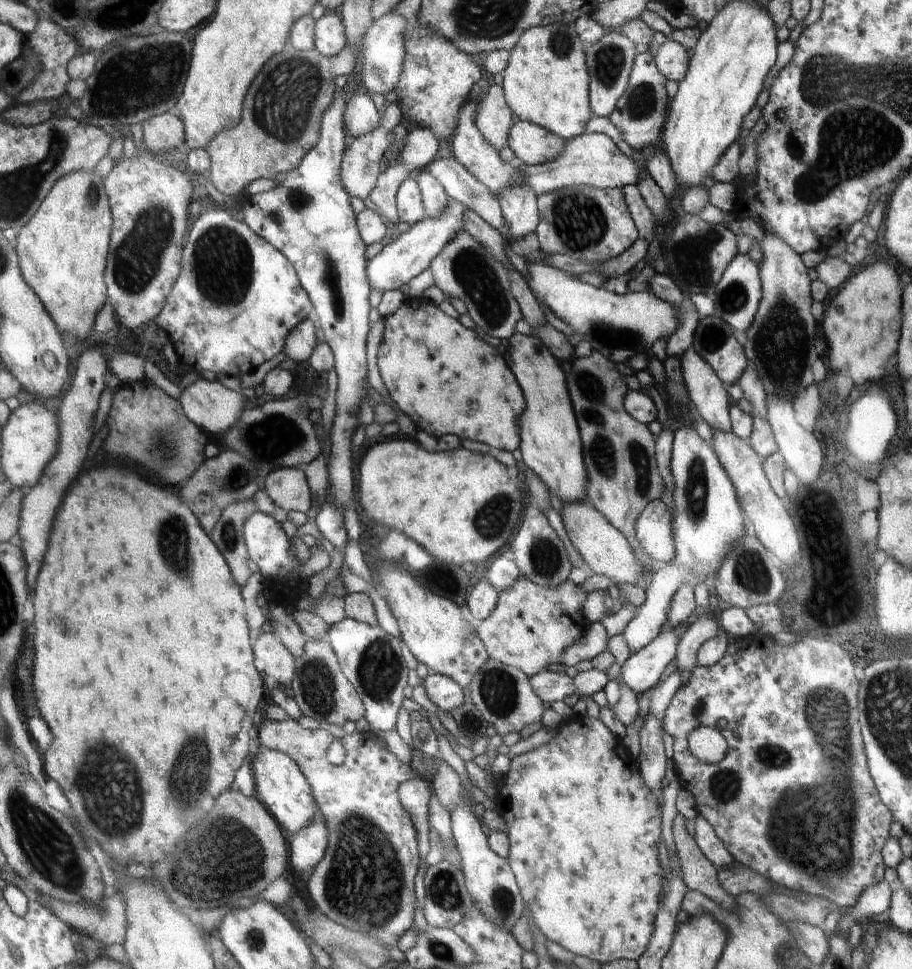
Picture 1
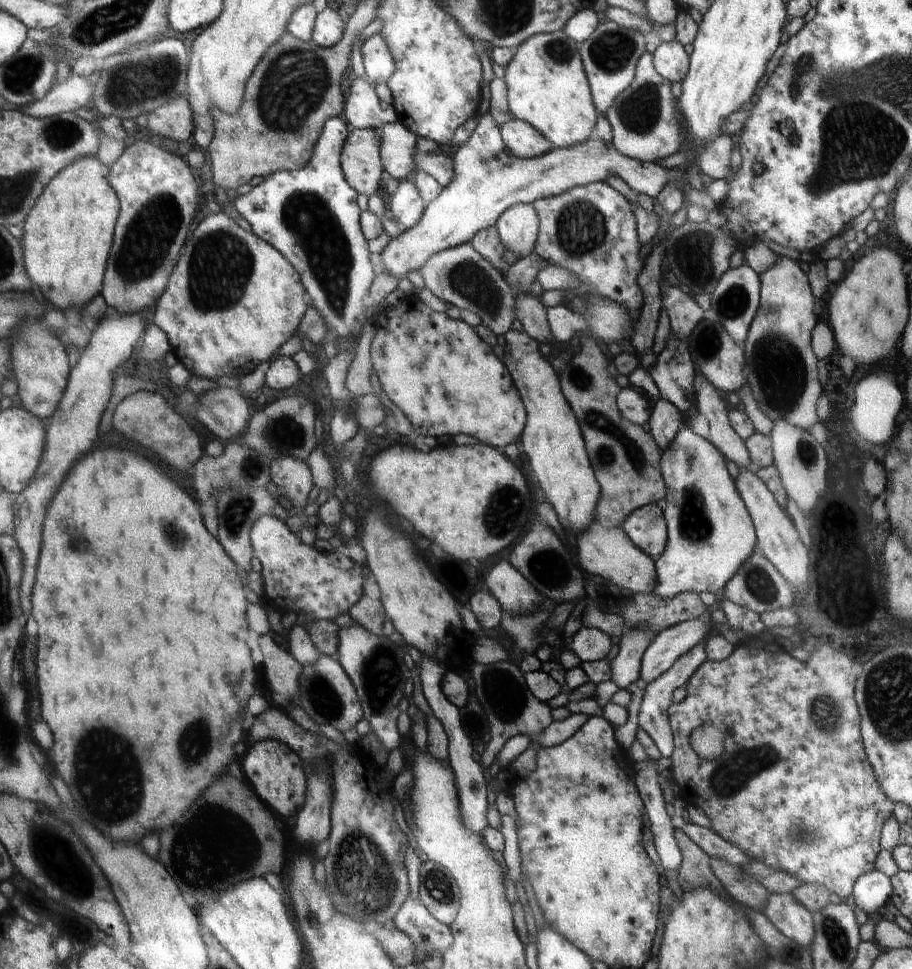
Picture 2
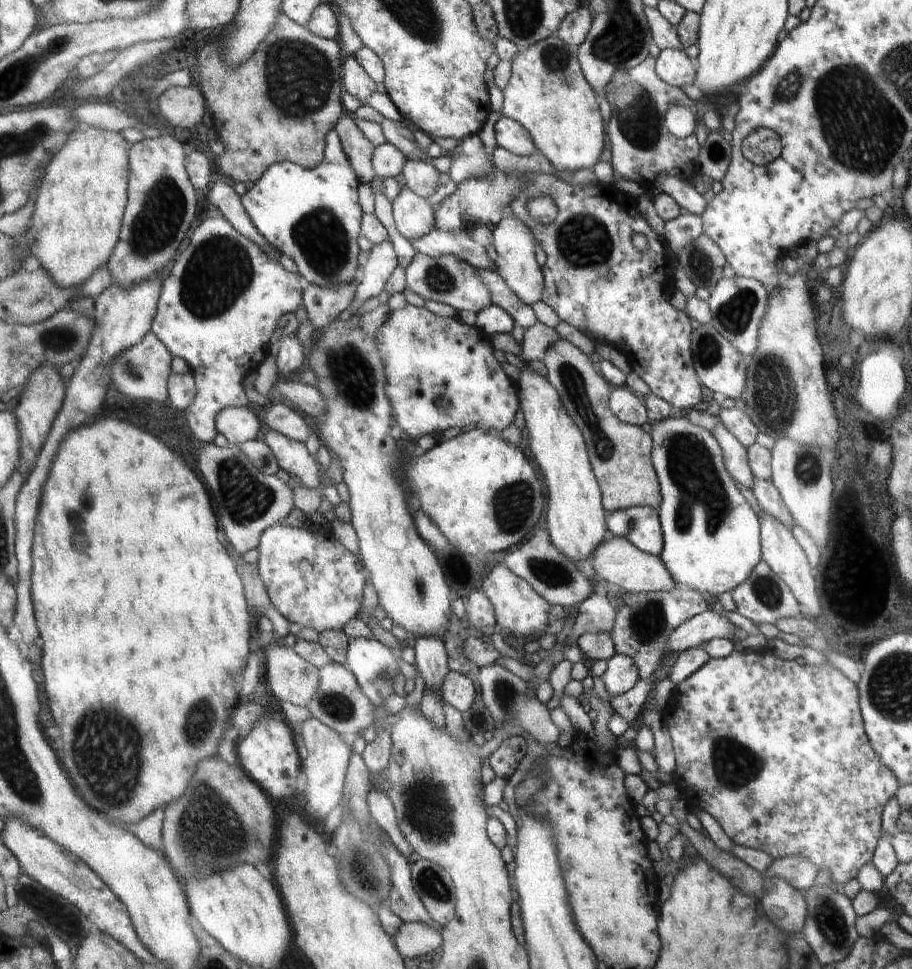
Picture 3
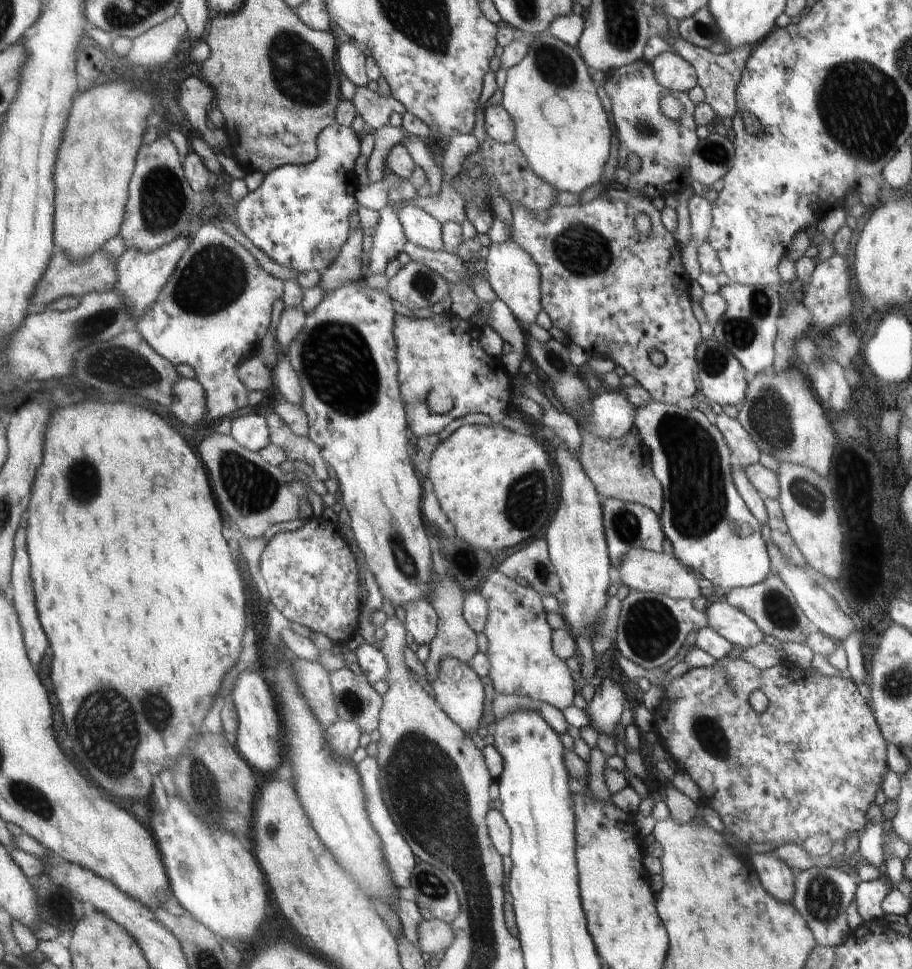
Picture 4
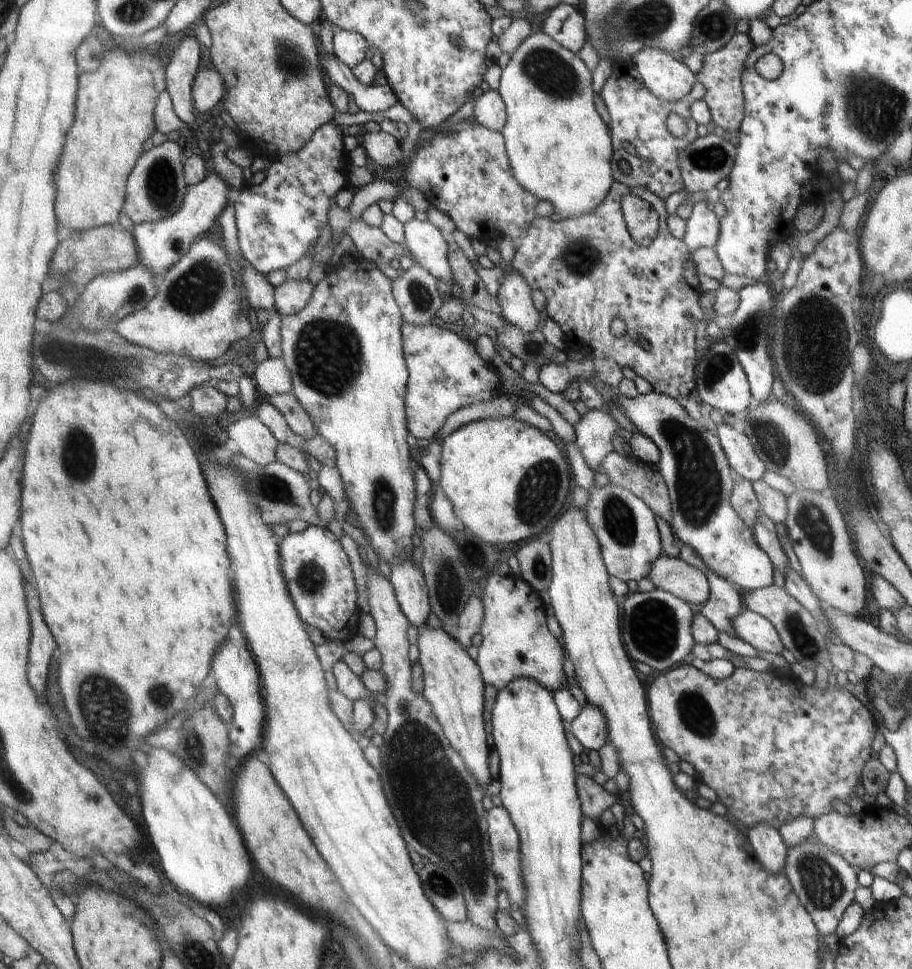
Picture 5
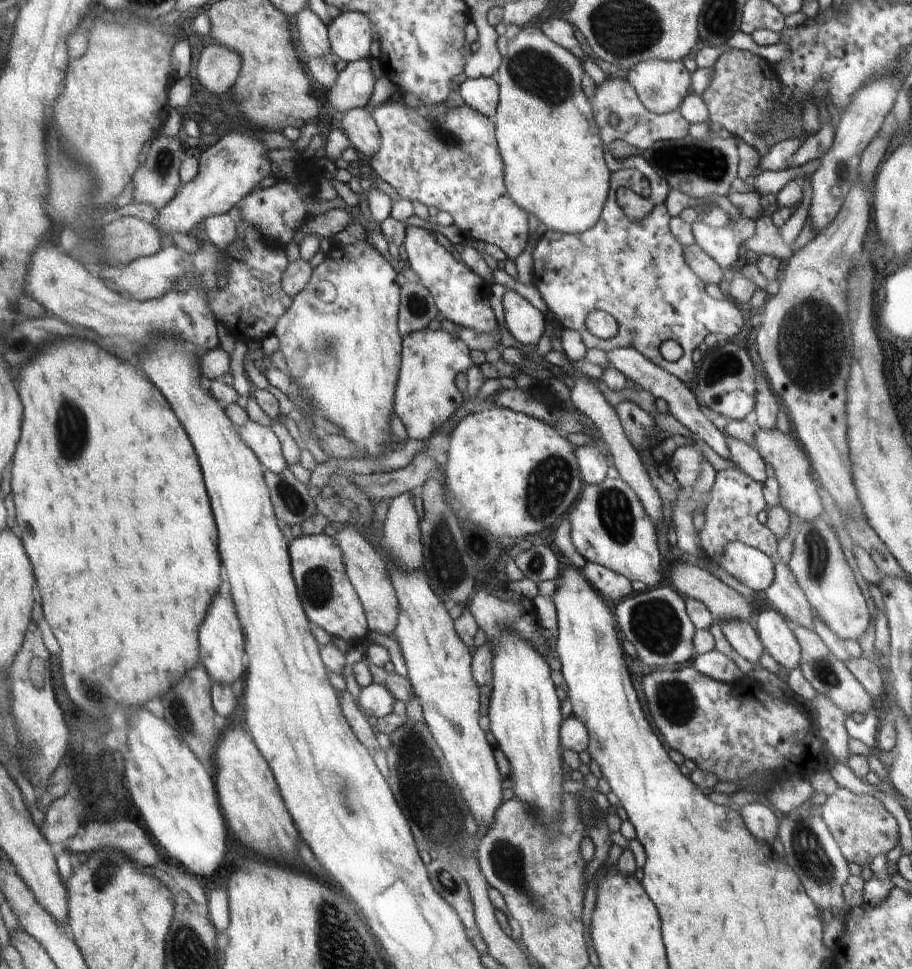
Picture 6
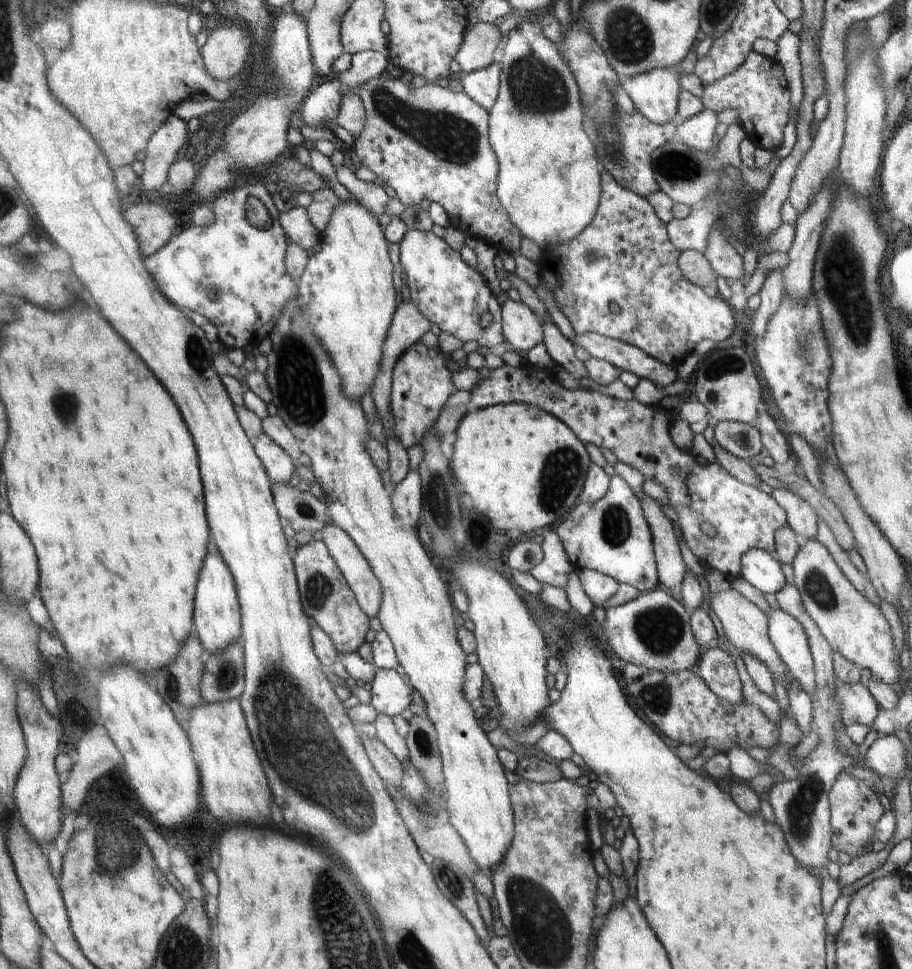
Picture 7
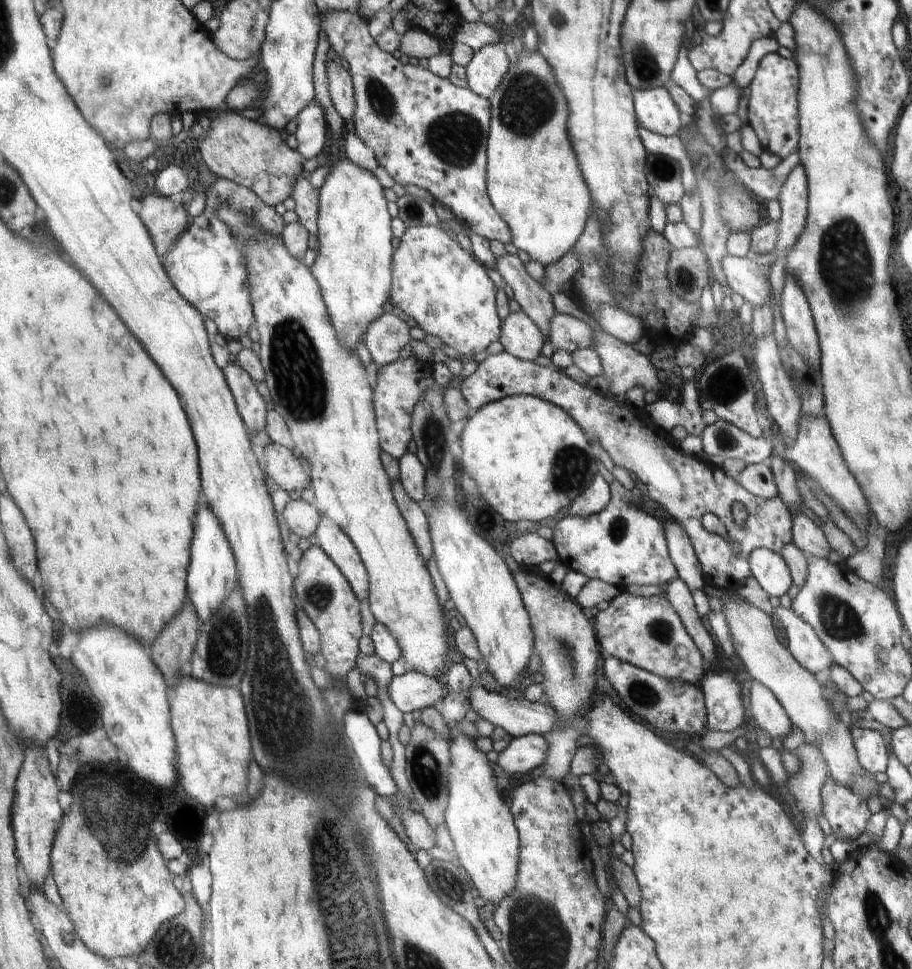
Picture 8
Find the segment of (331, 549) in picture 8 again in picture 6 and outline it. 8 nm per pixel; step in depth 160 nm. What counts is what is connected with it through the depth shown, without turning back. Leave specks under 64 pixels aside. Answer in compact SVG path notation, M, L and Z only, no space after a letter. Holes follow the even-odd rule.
M353 520L345 525L336 526L338 530L334 538L341 547L342 554L345 555L345 569L348 571L350 582L356 588L362 606L365 606L370 630L388 635L397 628L401 609L387 562L382 554L356 531Z

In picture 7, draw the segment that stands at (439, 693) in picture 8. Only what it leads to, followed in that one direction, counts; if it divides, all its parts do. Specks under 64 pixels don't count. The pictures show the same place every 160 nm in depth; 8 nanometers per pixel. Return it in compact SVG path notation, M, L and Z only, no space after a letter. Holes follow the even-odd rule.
M377 668L371 682L371 704L375 712L389 717L401 715L410 706L414 688L396 669Z

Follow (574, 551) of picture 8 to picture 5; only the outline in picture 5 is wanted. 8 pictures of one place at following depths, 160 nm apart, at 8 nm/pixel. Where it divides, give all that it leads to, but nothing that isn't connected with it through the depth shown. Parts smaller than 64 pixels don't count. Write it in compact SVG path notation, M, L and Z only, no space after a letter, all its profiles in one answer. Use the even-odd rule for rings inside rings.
M574 441L563 442L563 445L566 445L566 458L573 472L574 482L588 490L590 500L584 507L584 512L600 541L602 558L610 576L619 578L625 583L648 577L654 562L662 552L660 532L656 528L656 518L650 512L650 507L625 488L612 484L605 487L597 485L595 488L593 484L595 472L586 462L580 447Z

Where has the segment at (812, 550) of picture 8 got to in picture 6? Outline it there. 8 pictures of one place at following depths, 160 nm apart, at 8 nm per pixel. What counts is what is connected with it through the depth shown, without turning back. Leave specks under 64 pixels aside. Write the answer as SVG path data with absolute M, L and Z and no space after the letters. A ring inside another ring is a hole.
M756 427L753 444L759 452L760 458L766 464L772 465L775 477L779 482L779 502L787 512L799 514L802 521L813 521L813 518L820 517L824 514L820 496L816 490L816 482L812 480L810 472L810 460L795 440L792 440L788 434L779 431L776 427L763 429Z

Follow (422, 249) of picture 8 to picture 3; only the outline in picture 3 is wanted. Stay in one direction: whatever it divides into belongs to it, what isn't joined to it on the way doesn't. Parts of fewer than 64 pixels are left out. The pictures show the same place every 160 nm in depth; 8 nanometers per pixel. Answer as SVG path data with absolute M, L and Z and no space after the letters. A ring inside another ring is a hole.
M406 186L392 201L392 208L396 228L408 240L425 236L436 226L433 206Z

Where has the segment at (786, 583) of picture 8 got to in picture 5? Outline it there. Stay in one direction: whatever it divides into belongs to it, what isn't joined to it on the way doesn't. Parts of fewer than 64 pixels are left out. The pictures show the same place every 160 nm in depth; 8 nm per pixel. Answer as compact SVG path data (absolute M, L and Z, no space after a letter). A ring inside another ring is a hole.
M613 387L612 398L615 400L615 406L620 410L623 418L629 421L632 428L649 437L660 451L656 466L668 486L673 511L671 526L681 543L690 546L699 554L706 567L737 586L742 593L765 589L772 585L772 576L774 576L772 559L765 550L761 549L753 530L746 526L730 502L730 495L733 492L733 470L716 431L706 428L700 421L692 418L689 411L678 400L656 391L638 394L633 399L629 399L622 396L617 387Z

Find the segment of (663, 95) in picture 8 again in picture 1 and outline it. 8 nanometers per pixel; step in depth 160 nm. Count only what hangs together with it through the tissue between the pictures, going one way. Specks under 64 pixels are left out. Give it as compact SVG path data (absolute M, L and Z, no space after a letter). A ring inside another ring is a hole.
M668 39L662 45L654 45L654 58L658 70L666 78L679 83L684 80L689 70L689 58L685 47L673 39Z

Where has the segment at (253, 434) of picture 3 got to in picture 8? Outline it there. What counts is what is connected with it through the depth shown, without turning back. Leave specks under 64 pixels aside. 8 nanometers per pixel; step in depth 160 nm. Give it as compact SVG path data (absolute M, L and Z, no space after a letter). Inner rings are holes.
M270 443L263 448L266 474L276 487L286 492L308 487L309 476L289 448Z

